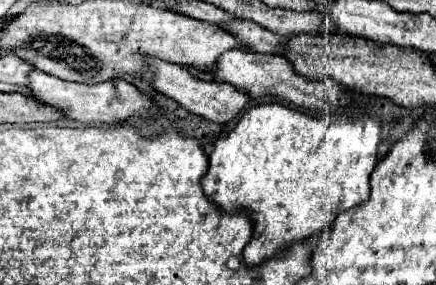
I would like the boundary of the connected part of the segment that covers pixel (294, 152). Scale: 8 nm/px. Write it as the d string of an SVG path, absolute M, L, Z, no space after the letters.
M269 102L269 104L257 104L257 106L251 106L241 118L239 122L235 124L235 128L225 136L225 138L219 138L215 142L215 150L211 152L209 156L209 170L207 174L203 176L203 192L213 198L213 202L225 210L225 212L239 212L239 210L249 210L251 212L251 218L255 222L255 228L253 228L253 238L251 242L245 246L243 250L243 258L249 266L255 266L259 262L263 262L265 258L271 258L273 254L279 254L281 248L289 246L291 242L295 240L303 240L303 238L309 238L313 236L315 232L323 232L327 230L335 216L343 210L349 210L361 202L365 202L369 198L369 178L371 178L371 172L375 170L375 164L379 160L379 144L381 144L381 120L377 116L371 116L371 114L359 114L359 115L347 115L347 114L335 114L335 116L315 116L315 114L307 114L307 112L301 112L301 110L295 110L295 108L289 108L289 106L283 106L283 104L277 104L277 102Z

